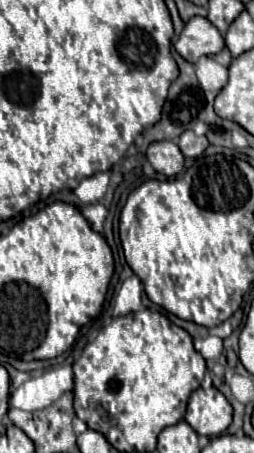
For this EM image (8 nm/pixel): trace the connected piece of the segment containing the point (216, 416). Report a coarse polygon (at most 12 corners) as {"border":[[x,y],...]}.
{"border":[[217,388],[189,396],[185,420],[203,436],[223,434],[233,408]]}

